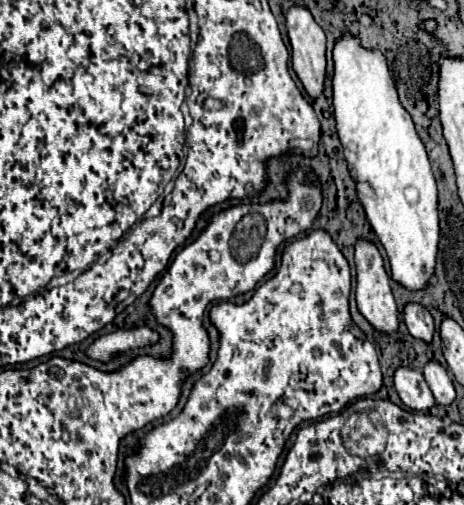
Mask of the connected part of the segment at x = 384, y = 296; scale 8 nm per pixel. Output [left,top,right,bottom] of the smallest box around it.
[356,240,398,332]

